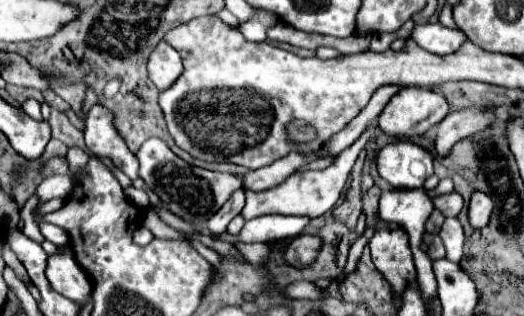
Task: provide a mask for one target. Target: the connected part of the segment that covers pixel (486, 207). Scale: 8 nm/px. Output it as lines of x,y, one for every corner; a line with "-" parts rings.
474,192
468,204
468,220
474,228
482,228
488,224
492,214
492,200
484,192

